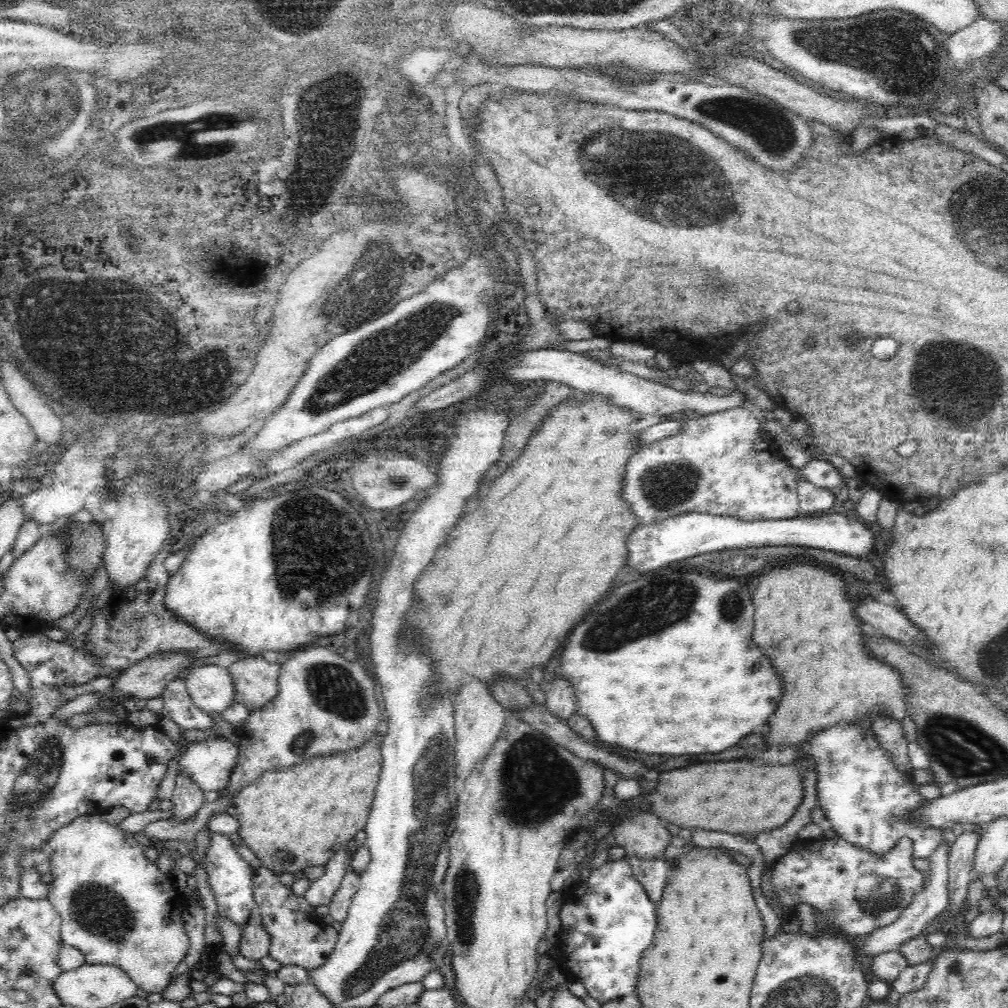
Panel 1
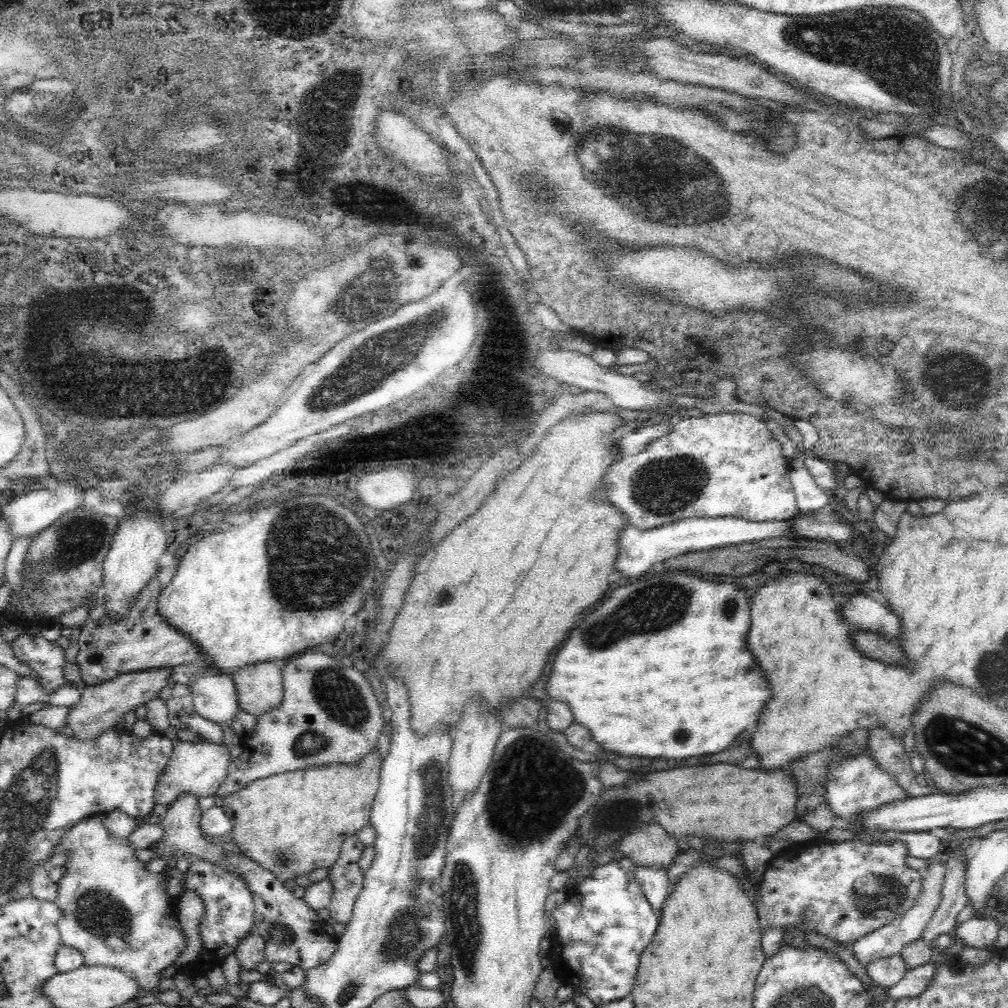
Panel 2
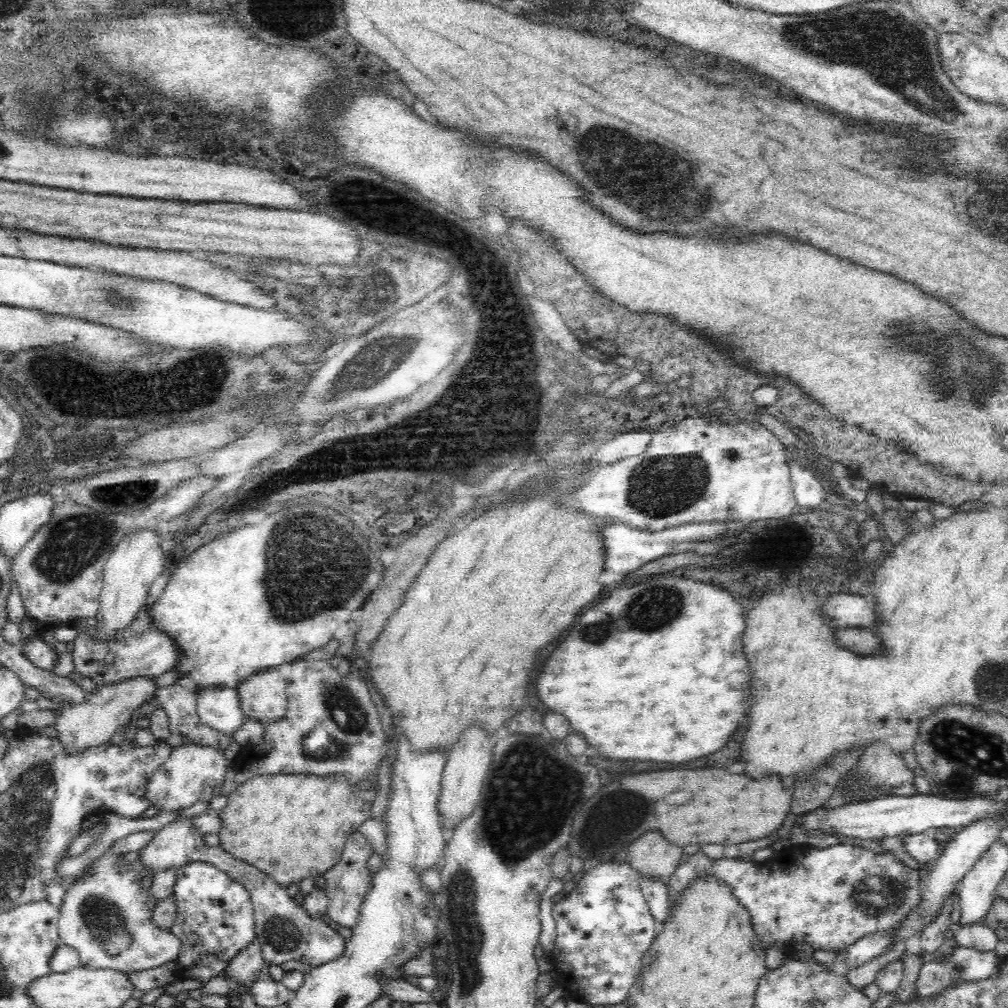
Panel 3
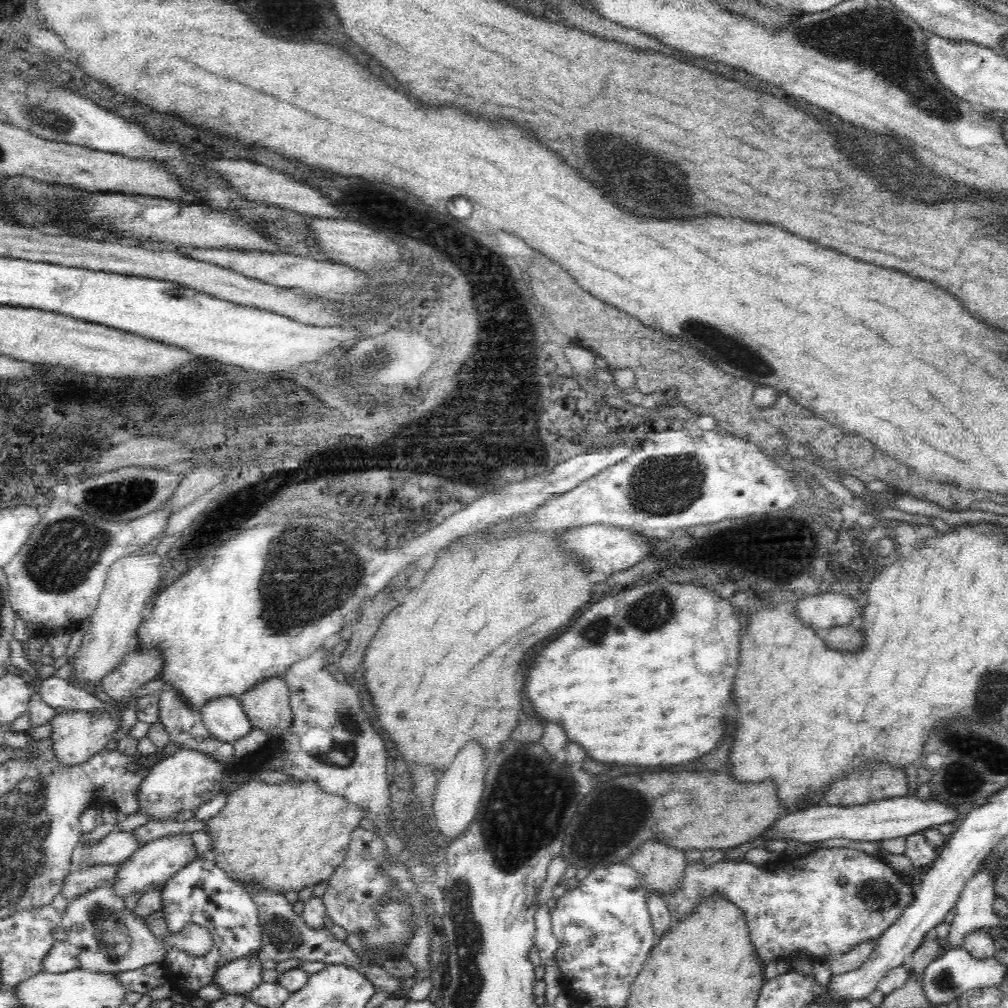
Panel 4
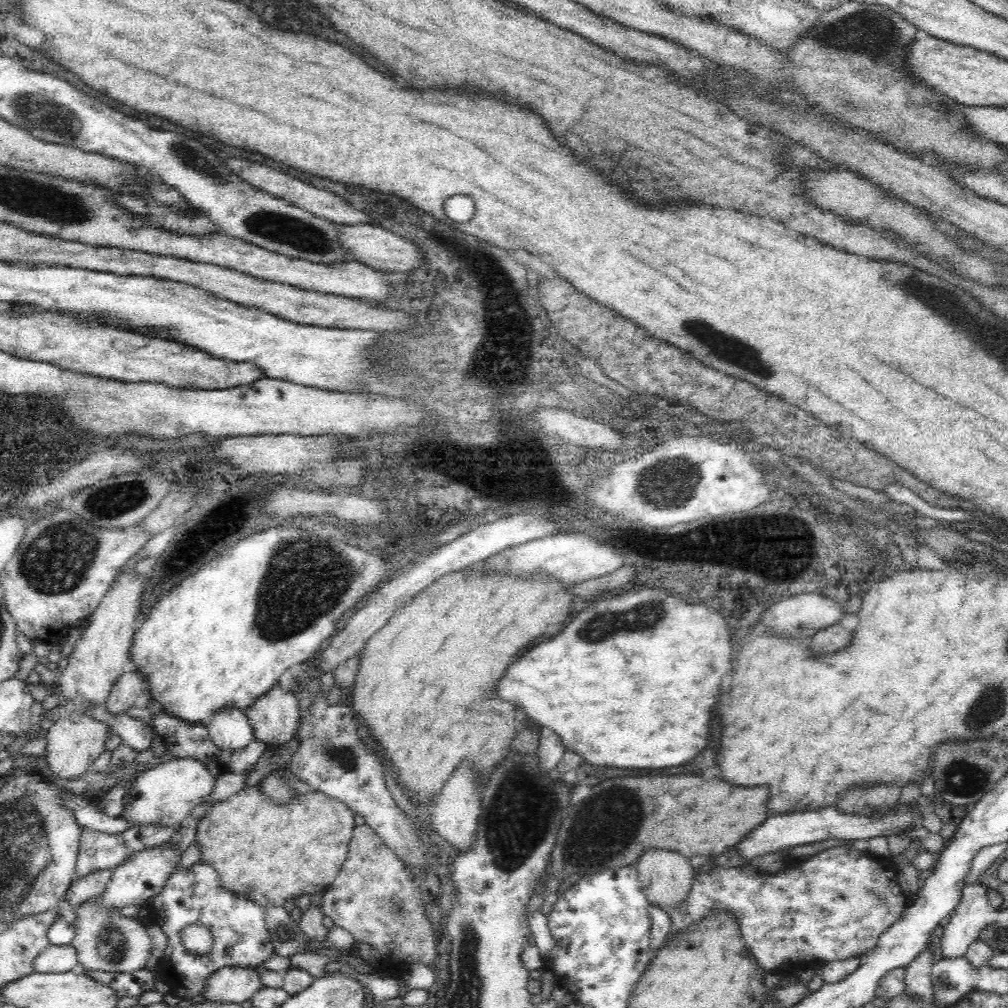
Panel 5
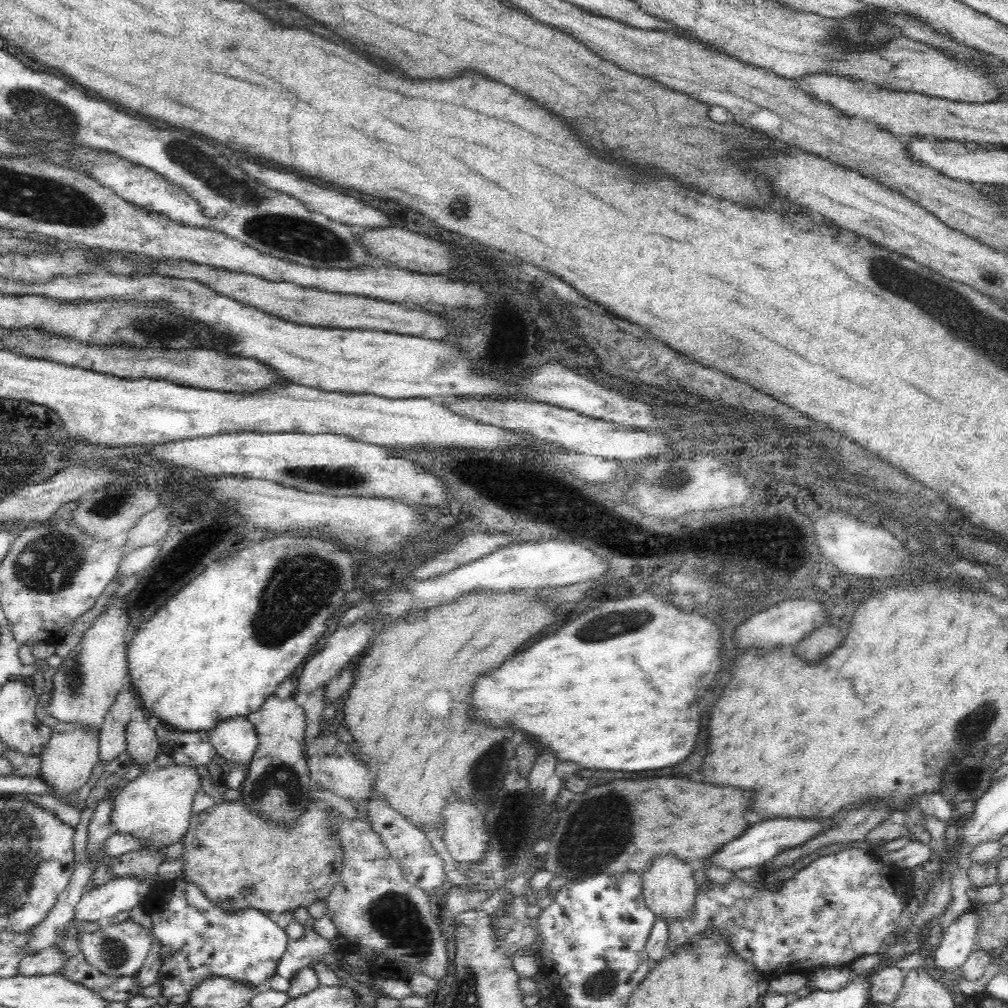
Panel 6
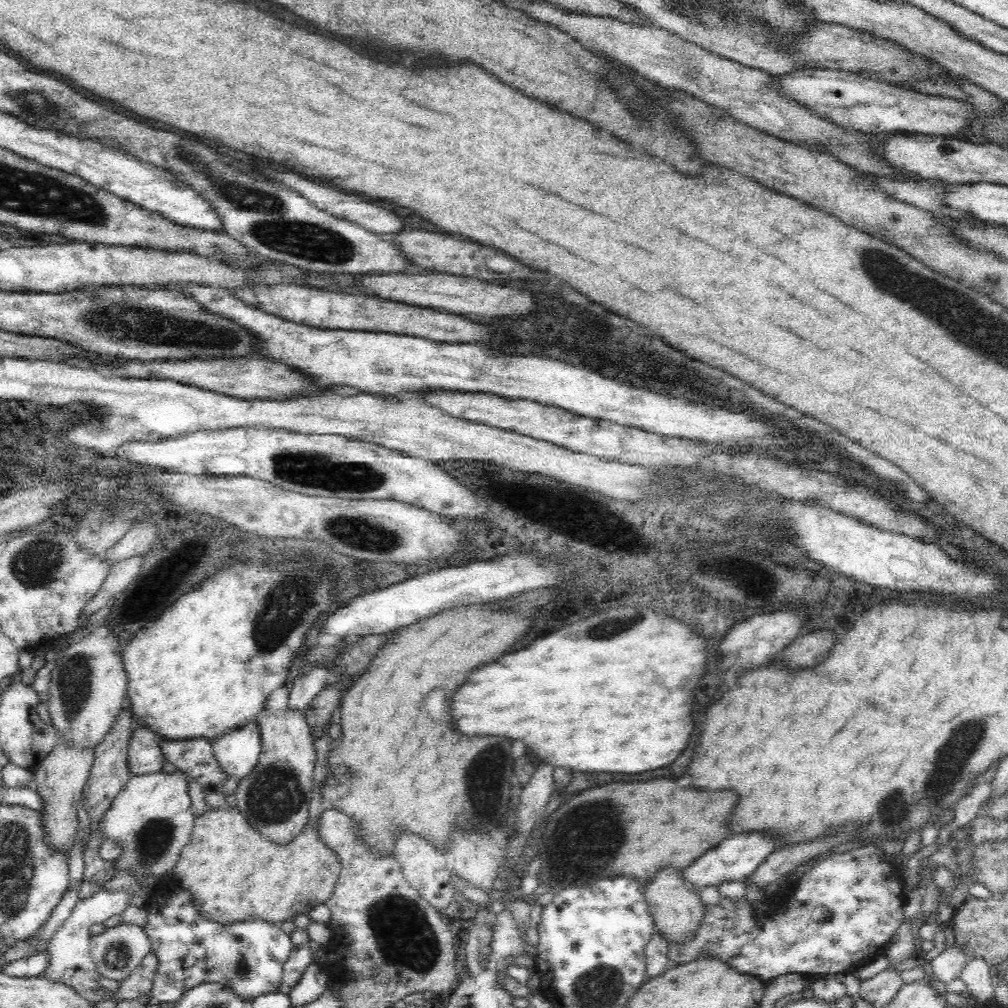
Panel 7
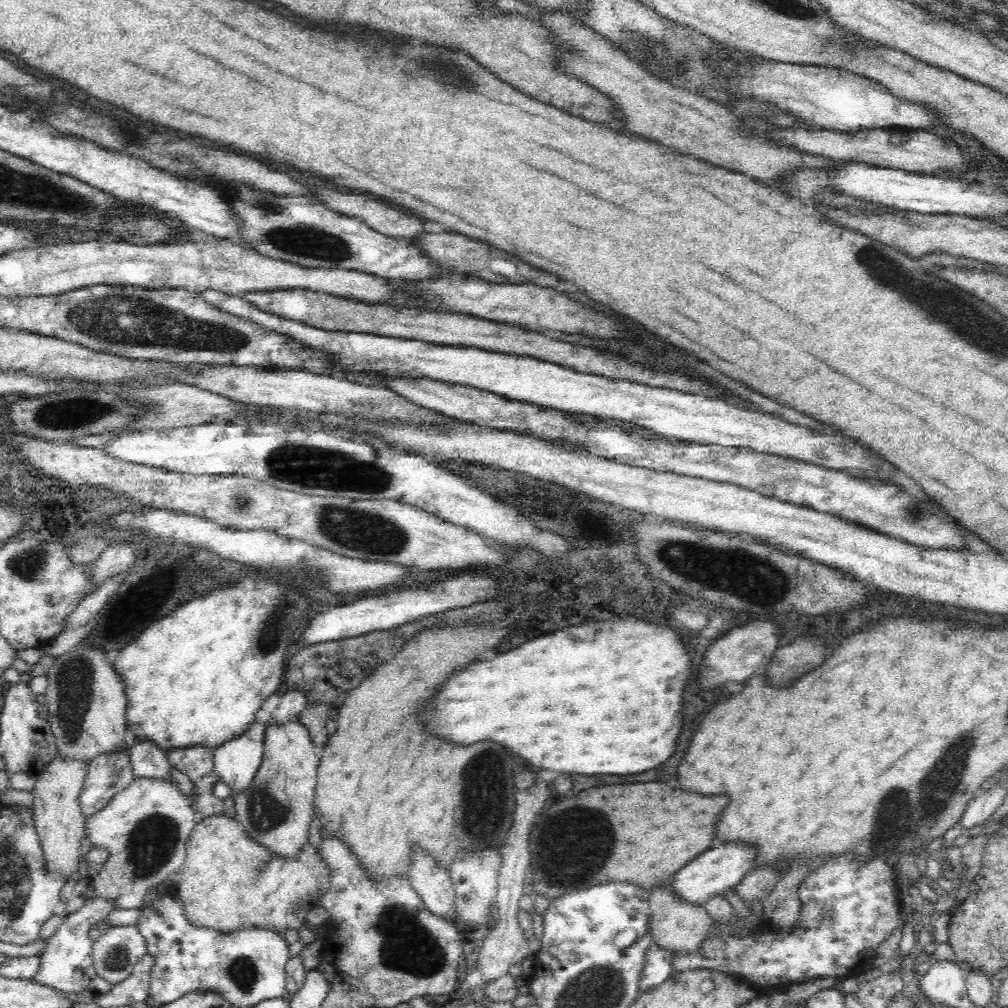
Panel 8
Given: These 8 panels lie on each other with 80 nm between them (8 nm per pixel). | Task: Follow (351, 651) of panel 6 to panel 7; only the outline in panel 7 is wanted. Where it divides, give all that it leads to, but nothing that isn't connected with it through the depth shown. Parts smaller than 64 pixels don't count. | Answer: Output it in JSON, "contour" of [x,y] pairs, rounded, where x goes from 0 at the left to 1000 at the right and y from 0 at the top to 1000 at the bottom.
{"contour":[[[313,660],[305,668],[295,672],[287,686],[286,704],[302,705],[310,693],[321,683],[323,675],[327,673],[327,660]]]}

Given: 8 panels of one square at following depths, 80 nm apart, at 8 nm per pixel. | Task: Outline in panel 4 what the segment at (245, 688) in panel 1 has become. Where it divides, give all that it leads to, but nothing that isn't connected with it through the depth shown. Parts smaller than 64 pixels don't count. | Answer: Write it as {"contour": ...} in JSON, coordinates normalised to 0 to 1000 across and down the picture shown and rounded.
{"contour":[[[268,671],[242,688],[237,694],[250,723],[276,732],[291,715],[288,686],[276,671]]]}

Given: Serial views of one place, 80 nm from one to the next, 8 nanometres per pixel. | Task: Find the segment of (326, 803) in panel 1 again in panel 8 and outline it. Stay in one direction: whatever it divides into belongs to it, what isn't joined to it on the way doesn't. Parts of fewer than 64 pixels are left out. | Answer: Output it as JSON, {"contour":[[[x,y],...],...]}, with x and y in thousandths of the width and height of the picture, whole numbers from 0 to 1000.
{"contour":[[[209,809],[208,812],[202,812],[196,814],[195,819],[192,821],[191,825],[188,826],[186,839],[185,839],[186,849],[181,860],[174,867],[171,875],[175,878],[175,888],[176,895],[178,895],[181,900],[183,900],[184,911],[188,913],[191,919],[194,920],[208,920],[211,923],[218,925],[232,925],[238,921],[244,920],[258,920],[263,921],[264,924],[271,924],[273,927],[282,928],[287,922],[296,922],[302,920],[304,917],[304,908],[312,900],[315,900],[318,895],[319,889],[323,887],[324,882],[327,881],[327,871],[329,870],[329,864],[326,863],[325,857],[317,851],[317,847],[302,837],[300,843],[294,849],[293,852],[282,852],[278,848],[272,847],[270,844],[266,844],[262,839],[252,835],[252,832],[248,831],[247,828],[238,820],[238,817],[226,810],[220,809]]]}

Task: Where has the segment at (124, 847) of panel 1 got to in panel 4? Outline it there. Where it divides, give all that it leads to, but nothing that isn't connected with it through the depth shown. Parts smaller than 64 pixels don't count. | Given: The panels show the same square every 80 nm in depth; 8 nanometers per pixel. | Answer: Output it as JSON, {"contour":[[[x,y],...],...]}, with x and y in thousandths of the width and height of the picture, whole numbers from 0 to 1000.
{"contour":[[[115,877],[99,879],[85,889],[76,890],[73,895],[67,894],[61,918],[67,925],[67,935],[78,942],[79,960],[94,965],[120,965],[160,954],[171,938],[195,949],[209,941],[211,932],[197,918],[188,917],[180,925],[168,927],[162,934],[155,932],[133,905],[123,901],[123,893],[115,887]]]}

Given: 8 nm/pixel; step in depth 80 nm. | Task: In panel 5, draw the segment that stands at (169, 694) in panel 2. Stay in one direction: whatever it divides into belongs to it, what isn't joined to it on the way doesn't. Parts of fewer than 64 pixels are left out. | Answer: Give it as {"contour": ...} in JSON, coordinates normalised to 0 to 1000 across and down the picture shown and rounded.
{"contour":[[[152,697],[150,701],[154,706],[153,724],[163,733],[165,744],[169,746],[171,752],[188,752],[200,757],[200,759],[206,763],[206,766],[208,766],[208,770],[212,771],[213,776],[217,770],[226,767],[229,748],[210,737],[210,733],[208,733],[206,723],[202,720],[202,717],[187,717],[175,713],[167,709],[167,707],[155,697]]]}

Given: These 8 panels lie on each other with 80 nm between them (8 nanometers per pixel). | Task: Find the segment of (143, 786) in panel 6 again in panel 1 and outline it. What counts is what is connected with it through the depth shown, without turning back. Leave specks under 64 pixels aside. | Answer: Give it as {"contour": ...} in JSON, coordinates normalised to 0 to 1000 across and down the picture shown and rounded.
{"contour":[[[163,712],[158,716],[158,719],[158,723],[175,739],[175,748],[177,748],[176,770],[185,769],[202,787],[210,785],[216,786],[224,781],[224,778],[227,776],[228,766],[230,766],[232,758],[234,758],[234,752],[236,752],[236,741],[218,728],[206,731],[203,736],[186,737],[184,739],[181,736],[181,724],[179,724],[175,716]]]}

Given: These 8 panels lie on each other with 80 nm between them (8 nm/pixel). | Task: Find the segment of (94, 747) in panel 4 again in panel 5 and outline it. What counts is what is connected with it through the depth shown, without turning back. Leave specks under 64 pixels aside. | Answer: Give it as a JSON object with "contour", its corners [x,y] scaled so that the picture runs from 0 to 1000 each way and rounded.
{"contour":[[[69,709],[62,711],[46,724],[46,741],[44,754],[50,763],[50,771],[58,771],[59,776],[72,778],[73,772],[79,772],[89,764],[91,757],[103,745],[107,719],[96,714],[89,713],[85,709]]]}

